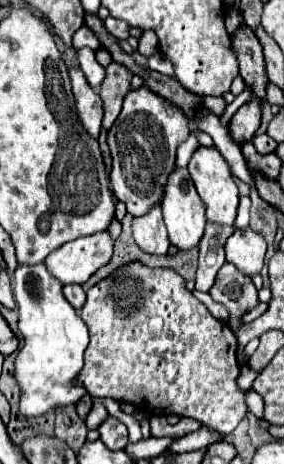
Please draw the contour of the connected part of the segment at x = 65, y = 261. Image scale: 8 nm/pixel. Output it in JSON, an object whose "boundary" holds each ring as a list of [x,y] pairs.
{"boundary":[[[99,232],[63,244],[45,258],[47,268],[61,284],[85,284],[113,256],[113,238]]]}

